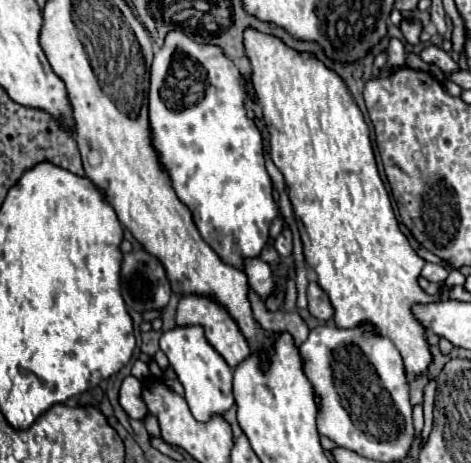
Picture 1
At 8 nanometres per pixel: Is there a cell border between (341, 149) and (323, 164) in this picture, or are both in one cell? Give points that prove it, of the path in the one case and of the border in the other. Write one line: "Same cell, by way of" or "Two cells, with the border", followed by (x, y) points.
Same cell, by way of (339, 154)

